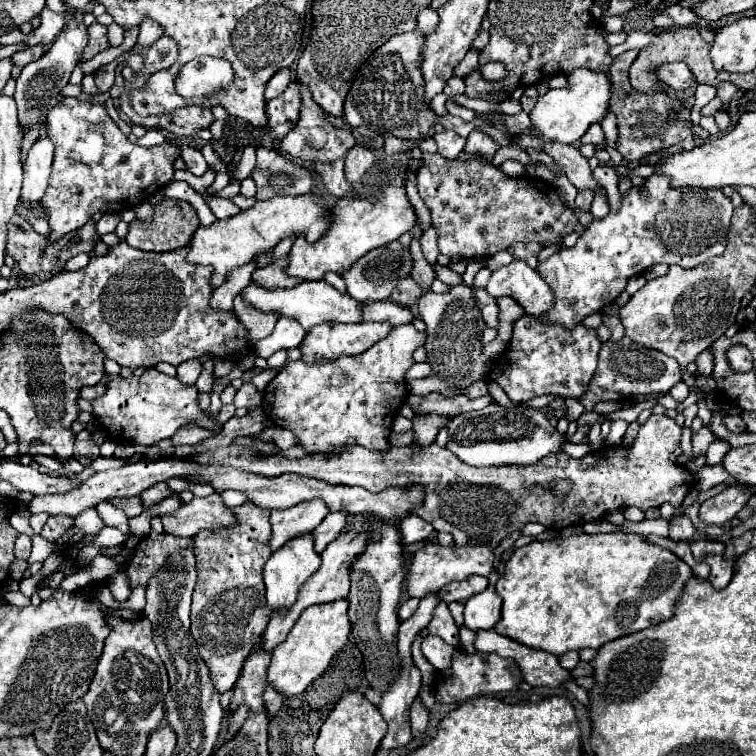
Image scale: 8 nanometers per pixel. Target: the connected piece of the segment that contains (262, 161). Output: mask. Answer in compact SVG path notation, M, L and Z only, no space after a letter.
M257 148L257 164L251 178L257 186L257 200L269 200L273 196L301 196L315 184L309 170L291 164L273 148Z

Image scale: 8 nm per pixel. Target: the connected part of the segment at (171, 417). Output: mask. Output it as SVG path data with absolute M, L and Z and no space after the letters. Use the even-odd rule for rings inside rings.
M155 368L143 372L141 378L109 376L109 390L93 404L95 418L109 432L109 438L119 444L143 444L151 446L163 438L171 438L181 426L198 424L218 434L221 424L212 422L197 404L199 390L195 386L183 386L177 378L169 378ZM125 432L125 434L123 434Z

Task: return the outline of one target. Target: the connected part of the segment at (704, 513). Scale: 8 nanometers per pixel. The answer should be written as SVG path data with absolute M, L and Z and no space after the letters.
M745 482L727 484L727 488L723 492L719 492L717 496L713 496L701 504L699 516L707 524L723 526L727 520L735 518L735 514L745 506L745 502L751 496L753 496L753 492Z

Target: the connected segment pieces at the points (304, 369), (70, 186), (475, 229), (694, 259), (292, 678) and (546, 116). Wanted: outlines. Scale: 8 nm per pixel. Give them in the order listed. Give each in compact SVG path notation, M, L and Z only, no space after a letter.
M413 324L395 326L389 332L389 338L373 344L365 354L357 356L341 356L333 362L319 362L319 364L305 364L301 360L287 362L285 368L269 382L265 388L263 398L263 412L265 416L279 428L291 430L299 442L299 446L307 454L325 454L331 456L335 452L345 450L347 446L365 446L369 450L385 452L389 450L389 434L393 416L399 412L401 404L409 396L409 388L405 382L405 372L415 364L413 352L425 344L425 332L417 332Z
M63 98L61 104L49 110L47 136L55 144L55 158L49 186L41 198L41 204L49 210L51 242L57 242L57 238L63 238L67 232L81 228L95 212L119 214L123 210L129 210L125 206L139 206L173 178L173 164L177 158L181 158L181 150L173 142L165 142L153 148L131 144L129 138L119 130L119 126L109 118L105 106L81 102L77 98Z
M423 154L423 166L417 174L417 188L419 188L419 196L423 198L423 202L427 204L427 208L431 210L431 222L437 230L437 246L439 246L439 252L447 258L489 258L493 256L495 252L501 252L501 250L507 250L511 244L515 242L541 242L543 246L549 246L561 238L565 238L567 234L571 234L575 230L575 226L579 224L577 216L559 200L559 194L557 194L557 188L549 182L541 182L537 178L529 178L529 176L517 176L517 178L511 178L507 176L501 168L489 164L489 162L483 162L483 160L445 160L441 154Z
M653 174L651 178L643 180L641 186L633 186L627 194L621 196L621 206L617 212L609 212L601 220L595 218L579 236L573 248L561 248L537 266L537 272L555 294L555 306L539 320L559 322L567 328L573 328L583 318L587 318L587 314L601 312L605 306L613 304L615 298L623 292L627 280L635 274L641 274L653 264L665 262L669 266L679 264L681 268L695 268L715 256L721 256L727 242L731 214L733 204L723 194L723 190L677 190L669 186L669 178Z
M345 600L309 606L307 610L303 610L301 618L291 628L285 642L281 642L281 646L273 650L271 664L267 668L267 686L273 686L285 698L301 694L315 678L319 678L325 672L331 658L349 640L349 632L351 632L351 622L347 616Z
M577 68L567 74L567 86L561 90L549 90L547 94L539 96L535 86L525 88L524 95L531 95L537 104L531 112L533 128L541 132L543 140L561 142L561 144L573 144L577 142L591 124L601 122L607 116L609 110L609 98L611 98L611 78L609 72L593 72L585 68Z

